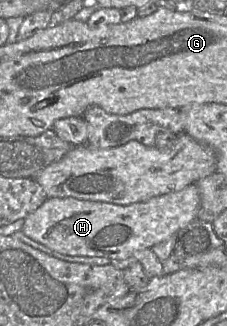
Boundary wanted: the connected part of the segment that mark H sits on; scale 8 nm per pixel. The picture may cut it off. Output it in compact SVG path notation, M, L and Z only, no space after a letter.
M196 184L178 192L153 197L145 202L117 205L72 197L47 198L24 219L22 232L56 252L70 256L124 260L134 253L150 249L197 219L200 194Z

